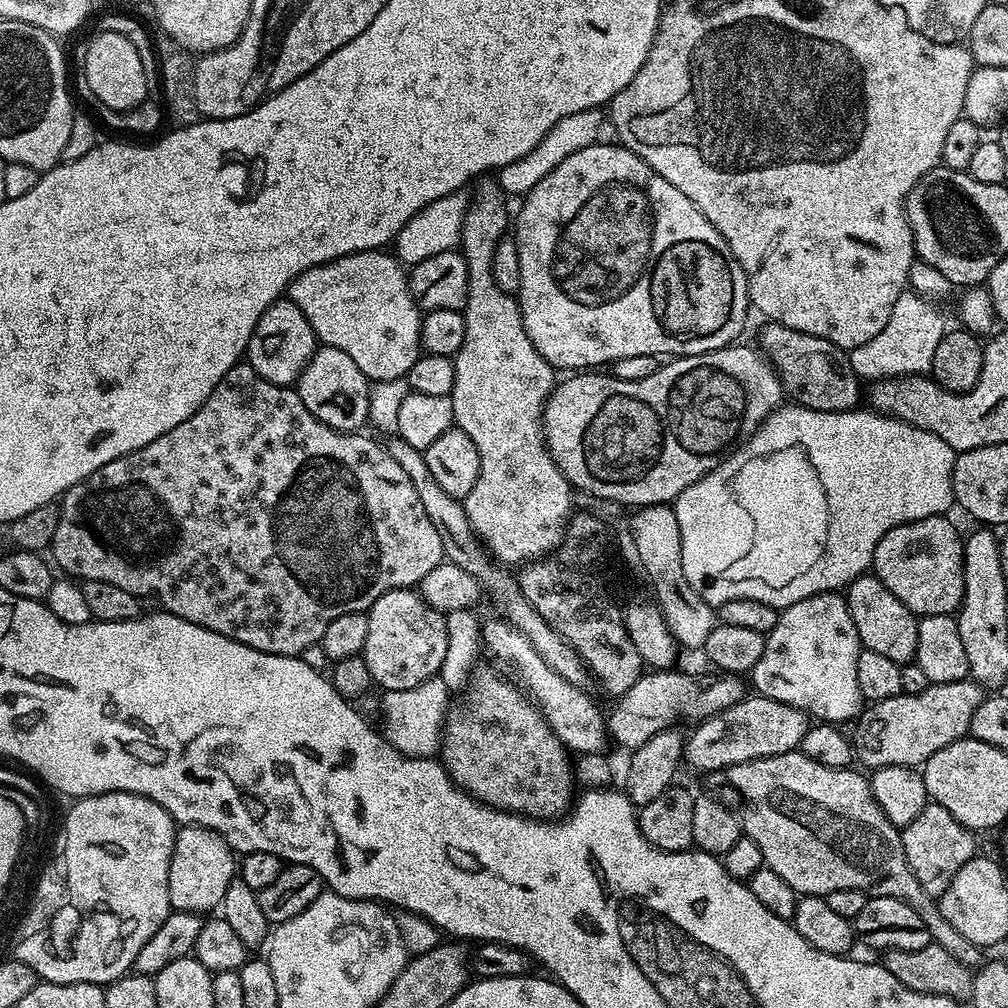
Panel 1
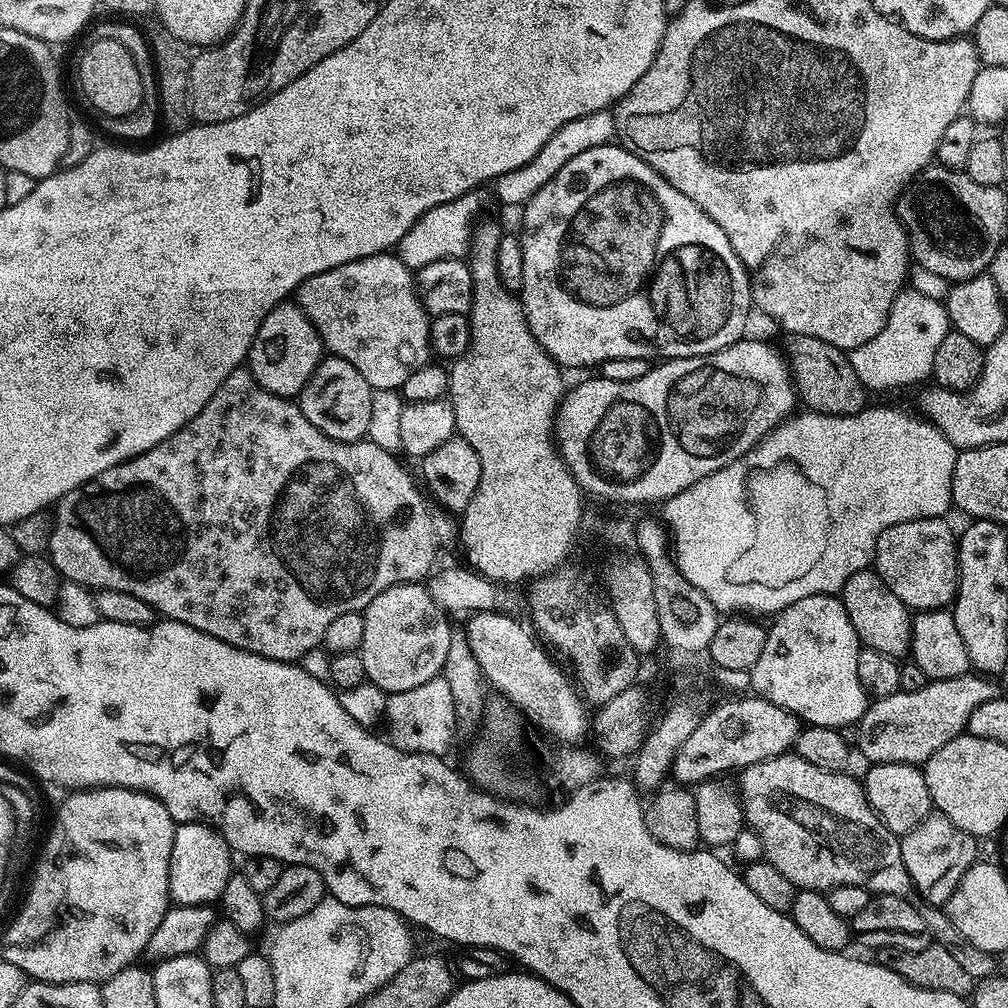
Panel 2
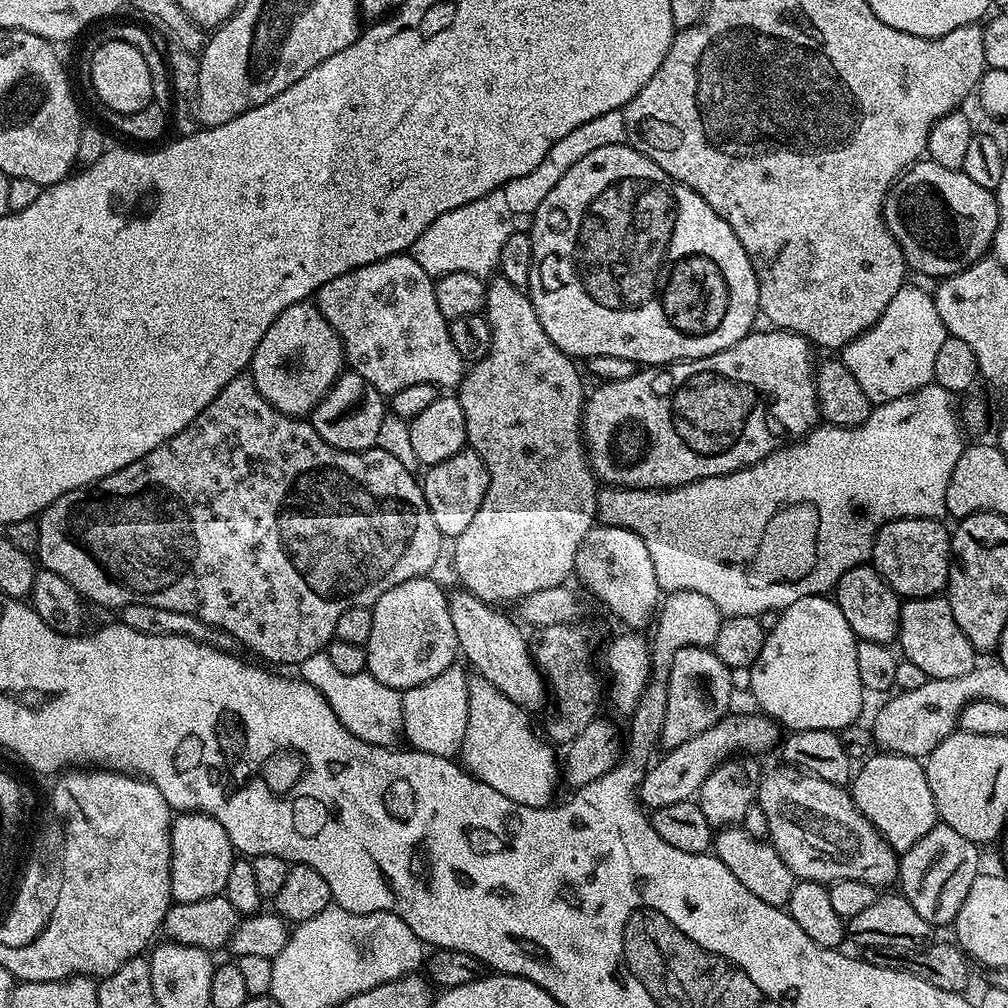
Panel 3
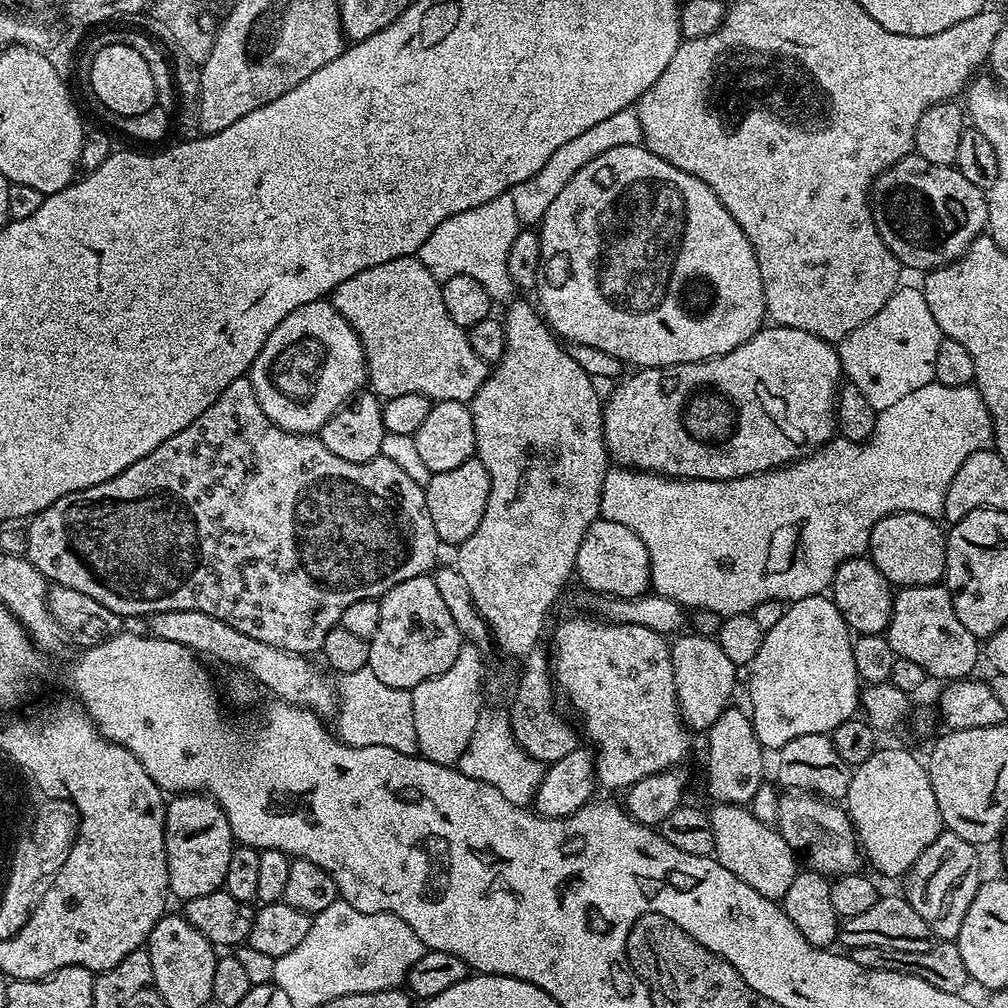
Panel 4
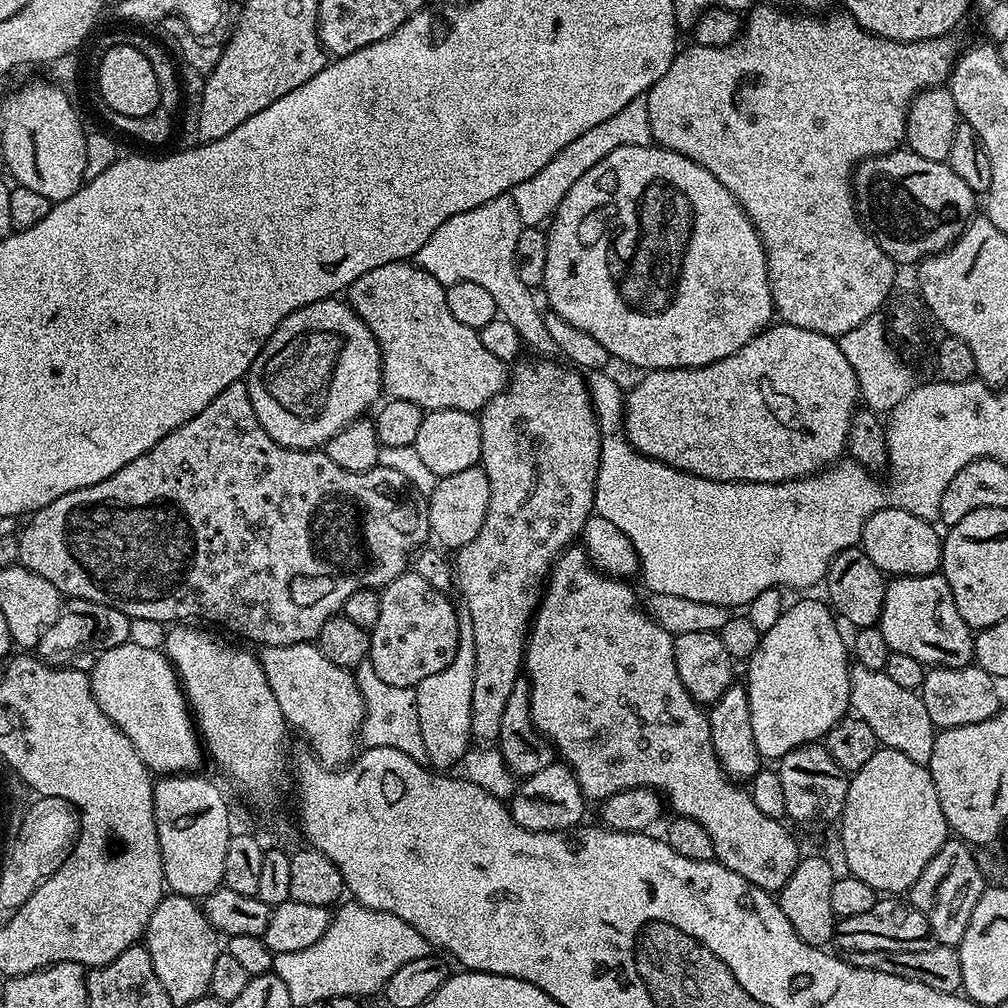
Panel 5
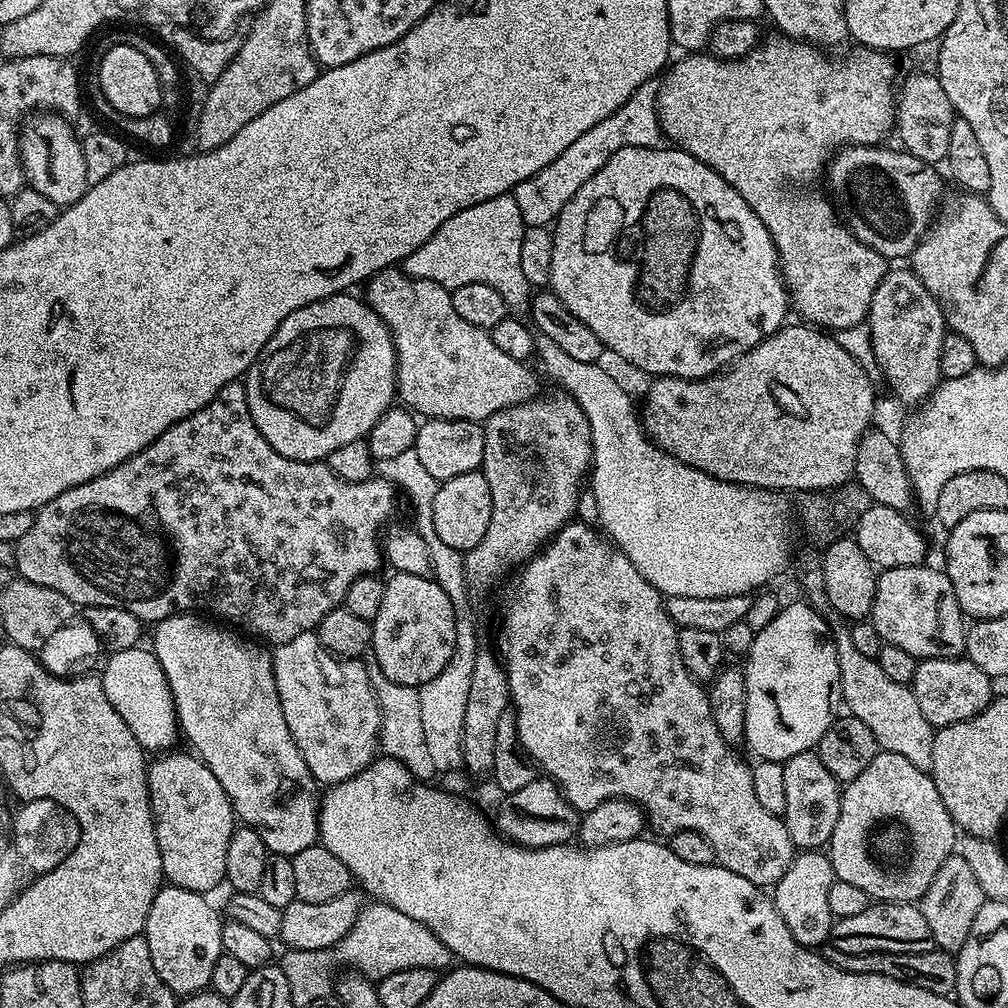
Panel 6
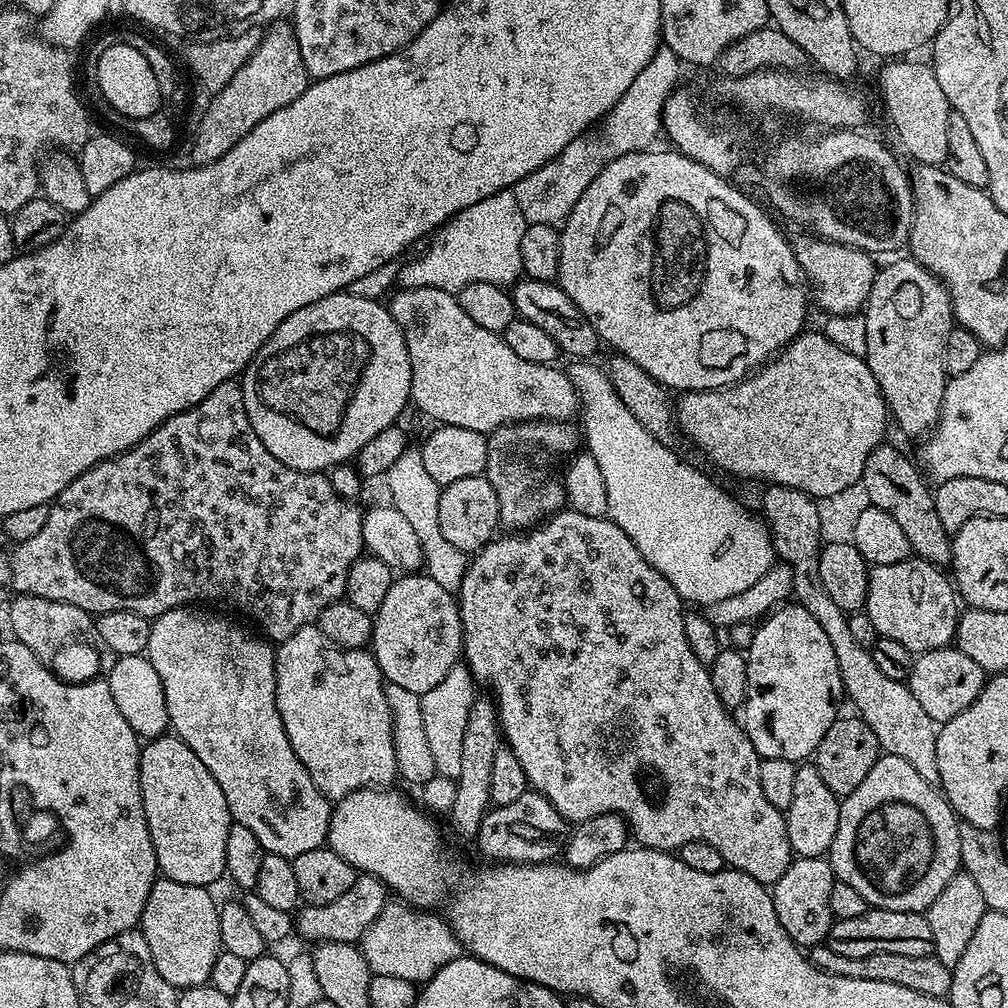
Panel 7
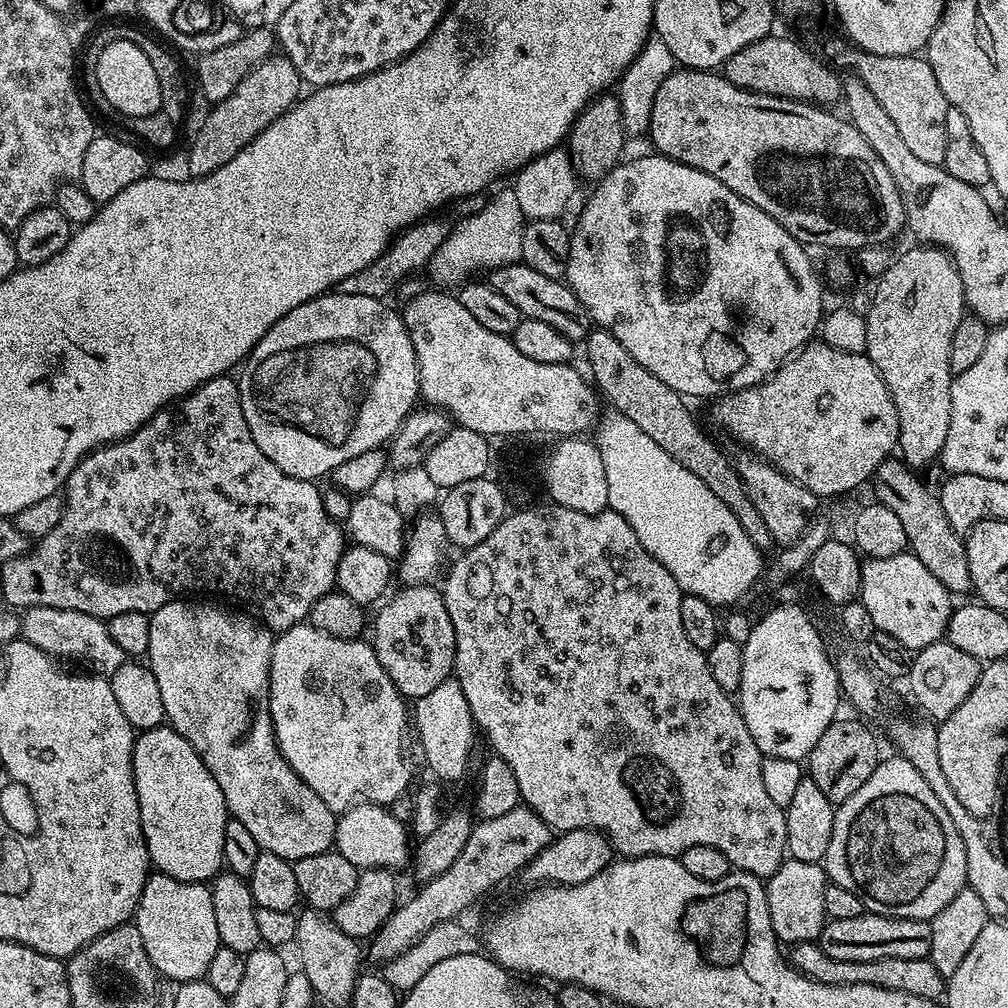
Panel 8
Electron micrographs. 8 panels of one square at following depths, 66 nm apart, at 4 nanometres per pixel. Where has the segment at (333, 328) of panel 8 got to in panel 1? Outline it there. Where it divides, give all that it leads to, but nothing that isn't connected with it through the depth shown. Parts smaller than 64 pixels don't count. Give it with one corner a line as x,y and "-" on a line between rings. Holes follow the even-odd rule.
287,298
274,301
258,318
258,326
248,343
246,362
262,378
274,384
292,386
297,383
300,372
310,362
318,349
318,341
310,322
294,306
294,302

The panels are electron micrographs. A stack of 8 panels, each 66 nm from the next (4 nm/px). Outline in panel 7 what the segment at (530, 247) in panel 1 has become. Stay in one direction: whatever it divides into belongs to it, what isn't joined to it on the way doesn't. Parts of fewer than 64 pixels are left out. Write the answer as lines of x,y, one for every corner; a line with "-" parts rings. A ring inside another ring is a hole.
675,150
656,151
631,152
614,158
596,175
594,182
586,186
582,198
578,198
574,210
570,210
559,229
558,283
570,298
570,302
574,302
578,310
582,310
590,326
594,326
601,341
612,347
613,353
630,358
630,362
640,366
650,378
664,388
677,388
677,393
680,394
724,388
728,384
736,384
757,368
767,364
790,341
805,331
804,315
808,312
808,304
810,308
810,292
806,287
804,272
800,269
793,245
790,240
788,244
787,238
776,229
777,221
759,203
756,205
750,197
743,196
735,183
714,174
714,170
686,158
682,153

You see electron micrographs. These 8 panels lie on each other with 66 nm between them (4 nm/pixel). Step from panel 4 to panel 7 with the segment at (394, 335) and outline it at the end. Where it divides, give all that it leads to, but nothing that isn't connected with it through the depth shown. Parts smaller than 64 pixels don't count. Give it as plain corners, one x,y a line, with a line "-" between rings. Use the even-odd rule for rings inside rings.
400,288
391,293
392,304
390,303
390,311
392,317
398,322
398,326
404,335
406,342
406,350
410,354
410,397
413,405
417,404
430,419
436,420
437,425
449,424
450,426
466,426
466,430
478,430
485,434
491,434
495,428
501,428
504,424
519,422
521,420
563,420
571,421
572,415
577,415
578,401
576,391
570,382
567,371
561,370
559,367
551,364
535,364
534,362
526,362
526,358
518,358
518,354
514,354
514,350
510,350
510,346
506,346
503,335
498,332
491,332
478,326
478,322
470,319
470,314
466,314
466,310
462,310
459,299
451,292
443,292
437,288

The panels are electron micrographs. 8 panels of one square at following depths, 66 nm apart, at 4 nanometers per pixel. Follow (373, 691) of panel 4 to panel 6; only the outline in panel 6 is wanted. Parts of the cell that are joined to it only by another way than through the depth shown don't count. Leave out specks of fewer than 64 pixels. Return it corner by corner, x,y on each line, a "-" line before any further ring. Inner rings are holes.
369,659
366,662
370,675
371,688
378,698
381,714
380,748
385,757
402,762
417,780
433,781
437,775
434,761
427,750
425,735
422,731
420,691
417,687
396,684
384,676
378,662

